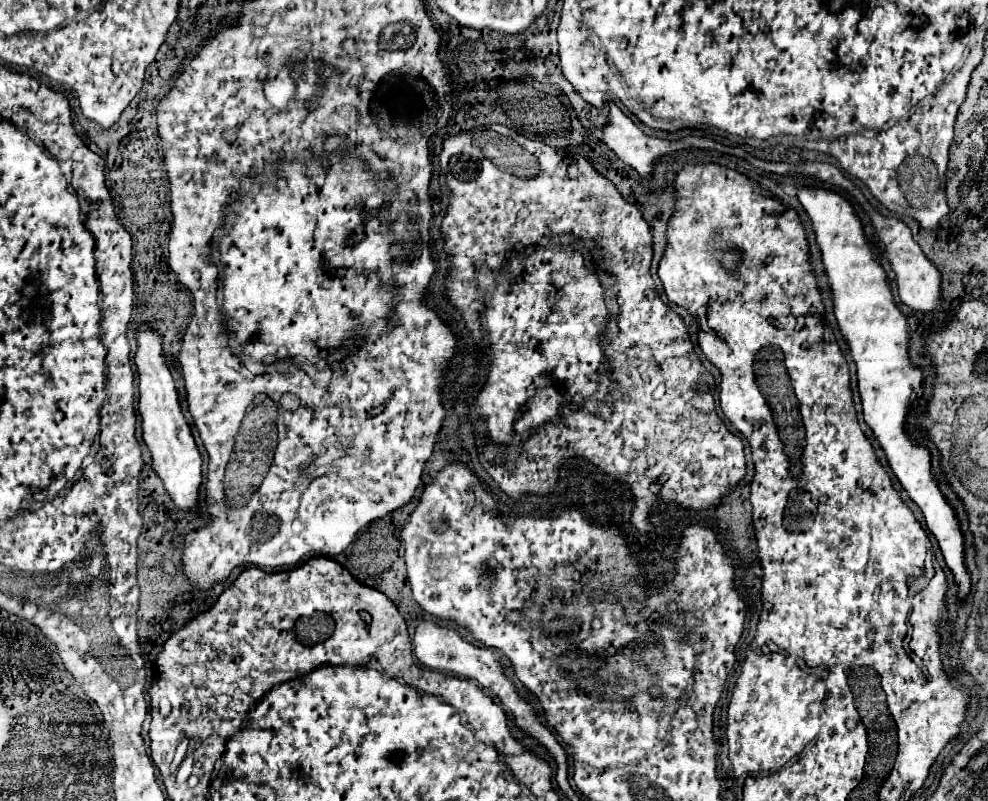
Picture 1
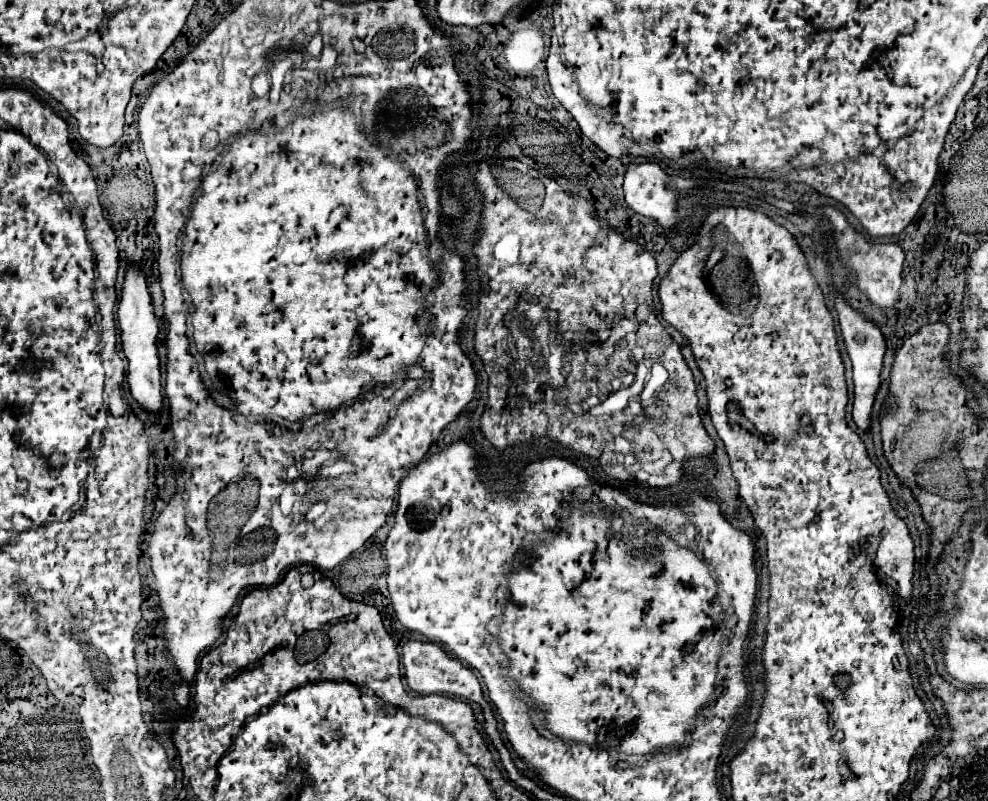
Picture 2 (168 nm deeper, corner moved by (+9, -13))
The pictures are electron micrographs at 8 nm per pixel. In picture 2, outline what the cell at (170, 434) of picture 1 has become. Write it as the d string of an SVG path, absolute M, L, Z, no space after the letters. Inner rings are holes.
M127 262L125 268L125 280L121 290L121 302L117 310L117 320L121 328L121 340L123 340L123 352L129 360L129 388L131 394L141 406L149 412L161 410L161 372L159 372L159 356L157 356L157 318L151 304L151 294L147 290L145 272L133 264Z

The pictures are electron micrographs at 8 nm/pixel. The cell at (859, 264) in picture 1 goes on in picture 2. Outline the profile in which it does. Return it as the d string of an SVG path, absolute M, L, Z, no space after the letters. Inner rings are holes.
M835 294L835 308L839 312L839 326L843 332L843 342L847 348L847 354L853 362L853 382L855 382L855 404L853 404L853 420L861 430L869 428L869 418L871 418L871 408L873 408L873 400L879 388L879 374L881 374L881 366L883 366L883 354L885 354L885 340L881 330L865 320L863 314L859 314L857 310L853 310L845 298L841 294Z

